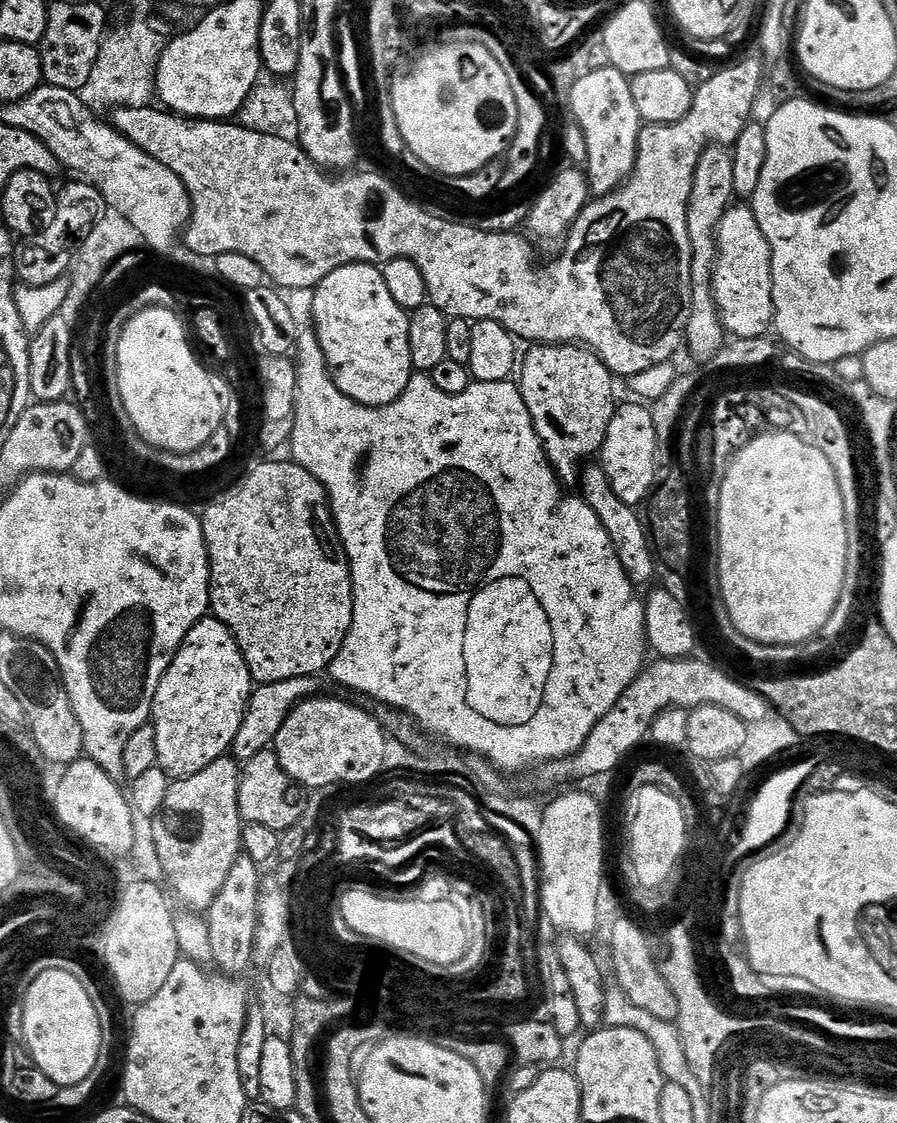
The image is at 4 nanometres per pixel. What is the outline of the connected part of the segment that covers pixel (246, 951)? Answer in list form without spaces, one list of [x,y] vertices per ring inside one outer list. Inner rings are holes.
[[[241,854],[230,868],[230,874],[218,894],[214,898],[211,908],[207,909],[206,919],[210,930],[210,946],[214,950],[214,964],[221,973],[233,978],[243,977],[244,971],[251,966],[252,960],[257,959],[256,954],[256,931],[258,930],[258,918],[260,917],[260,880],[261,865],[254,862],[254,858]]]

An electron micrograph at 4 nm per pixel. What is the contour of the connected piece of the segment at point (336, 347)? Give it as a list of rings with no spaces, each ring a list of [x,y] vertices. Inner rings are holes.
[[[344,264],[341,268],[336,268],[326,278],[322,278],[320,285],[311,293],[312,296],[312,320],[314,331],[318,342],[322,346],[322,354],[328,363],[328,374],[332,381],[354,402],[364,404],[368,408],[385,408],[387,404],[392,404],[406,390],[406,386],[414,375],[412,359],[410,358],[410,322],[408,321],[409,313],[398,302],[394,302],[394,297],[390,295],[390,290],[386,287],[386,278],[383,271],[375,264]]]

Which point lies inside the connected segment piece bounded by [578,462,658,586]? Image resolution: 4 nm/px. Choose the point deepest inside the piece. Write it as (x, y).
(628, 535)

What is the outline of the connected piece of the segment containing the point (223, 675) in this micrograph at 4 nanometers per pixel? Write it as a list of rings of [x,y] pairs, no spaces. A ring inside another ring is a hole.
[[[209,614],[203,620],[198,621],[190,630],[190,634],[186,634],[184,645],[176,652],[176,657],[172,659],[171,666],[166,670],[166,674],[162,678],[162,682],[158,682],[158,694],[154,694],[154,706],[152,707],[151,723],[154,726],[154,734],[158,738],[158,758],[156,763],[169,778],[179,778],[189,776],[190,774],[198,774],[198,770],[206,770],[206,766],[210,766],[210,762],[214,762],[220,756],[229,755],[232,743],[234,742],[234,734],[238,734],[238,726],[242,726],[242,718],[248,709],[248,700],[252,697],[254,691],[254,681],[248,664],[244,661],[242,650],[238,646],[238,642],[232,636],[231,630],[224,625],[215,616]]]

